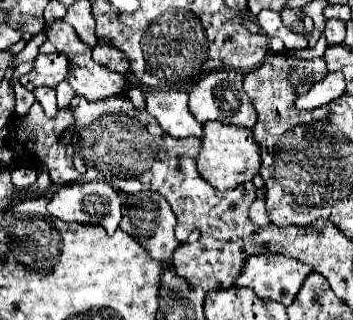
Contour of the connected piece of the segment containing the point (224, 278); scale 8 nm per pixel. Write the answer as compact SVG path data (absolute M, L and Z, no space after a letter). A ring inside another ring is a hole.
M75 95L71 99L71 109L75 117L73 163L87 181L107 181L127 193L155 191L173 207L177 215L175 237L181 243L173 253L175 271L179 277L187 279L189 285L205 291L229 289L239 277L241 265L273 243L273 225L255 229L248 219L249 207L257 198L252 181L221 193L209 187L199 175L195 165L201 151L199 139L173 139L165 135L149 113L141 113L125 97L91 103ZM196 225L201 231L199 241L183 243Z

